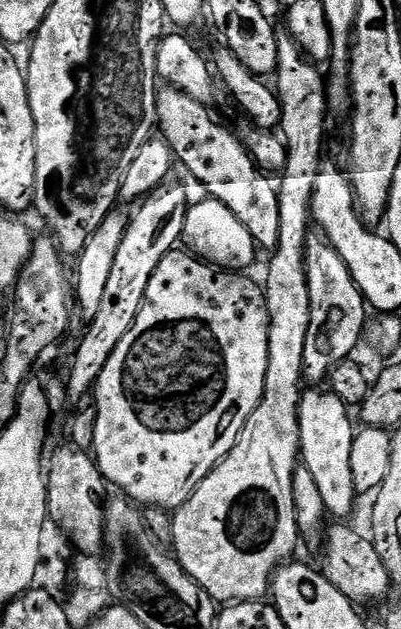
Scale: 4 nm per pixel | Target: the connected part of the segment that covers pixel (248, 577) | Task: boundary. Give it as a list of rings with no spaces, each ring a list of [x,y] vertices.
[[[283,31],[278,34],[277,65],[273,74],[273,88],[275,93],[279,96],[279,102],[281,103],[281,115],[283,116],[281,138],[287,147],[287,162],[285,163],[285,167],[277,181],[277,188],[279,190],[279,206],[281,207],[281,235],[277,241],[277,248],[275,248],[275,250],[270,254],[271,262],[267,265],[267,281],[265,280],[267,311],[271,314],[271,322],[269,323],[269,367],[265,371],[265,391],[261,395],[261,403],[257,403],[253,415],[249,415],[249,419],[245,423],[245,427],[241,431],[241,435],[237,439],[233,451],[217,466],[217,468],[213,471],[209,471],[209,475],[205,475],[205,479],[201,484],[199,484],[197,491],[193,491],[193,495],[184,503],[183,506],[180,507],[180,509],[174,510],[171,518],[173,529],[173,556],[175,560],[181,563],[181,567],[187,572],[187,574],[189,574],[191,578],[193,578],[193,580],[195,580],[196,583],[200,585],[200,587],[202,587],[202,589],[209,594],[213,600],[215,600],[216,603],[258,601],[266,598],[271,587],[271,578],[275,576],[275,572],[277,572],[284,563],[290,562],[292,558],[294,558],[291,556],[294,555],[295,548],[300,548],[301,545],[299,524],[297,523],[295,504],[293,503],[293,475],[301,461],[298,431],[298,407],[299,401],[305,390],[303,360],[305,359],[305,339],[309,335],[309,283],[307,282],[307,268],[305,267],[303,254],[307,248],[309,226],[312,224],[311,200],[313,199],[313,183],[317,183],[319,166],[325,157],[325,154],[323,154],[323,136],[327,133],[327,105],[329,106],[329,98],[327,95],[328,84],[325,82],[325,73],[323,77],[323,73],[319,69],[322,68],[320,68],[316,62],[312,61],[311,58],[304,55],[299,44],[292,39],[290,33]]]

